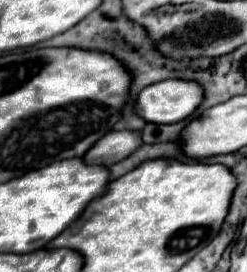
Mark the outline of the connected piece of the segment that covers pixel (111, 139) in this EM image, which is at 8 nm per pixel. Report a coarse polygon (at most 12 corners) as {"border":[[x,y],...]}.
{"border":[[111,131],[83,157],[109,167],[143,141],[139,131]]}

